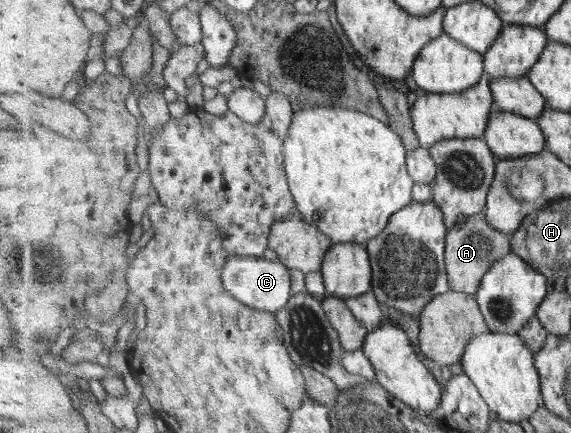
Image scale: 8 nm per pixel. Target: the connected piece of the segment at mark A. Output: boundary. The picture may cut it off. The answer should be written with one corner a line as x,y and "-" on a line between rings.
486,210
466,217
464,221
451,227
447,233
445,248
445,261
451,290
476,294
482,284
482,279
493,268
495,262
511,253
511,237
490,224

